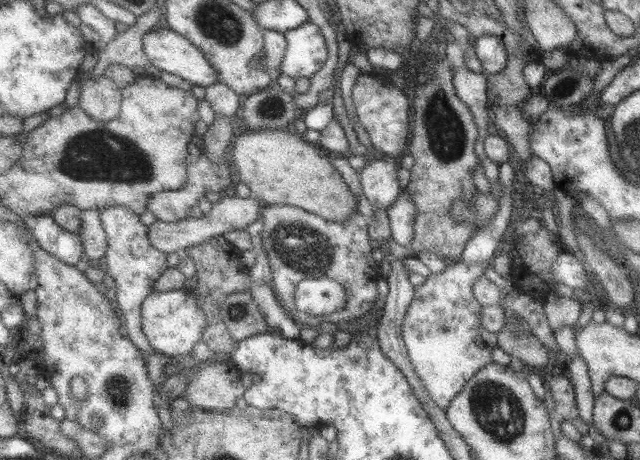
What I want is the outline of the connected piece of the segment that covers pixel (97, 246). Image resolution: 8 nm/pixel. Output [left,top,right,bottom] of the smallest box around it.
[80,209,108,263]

